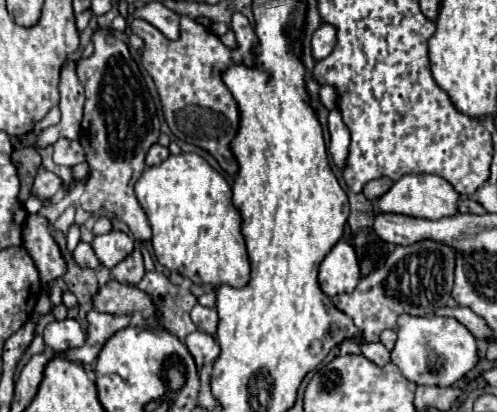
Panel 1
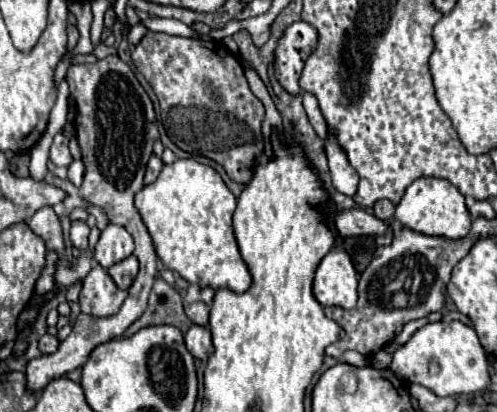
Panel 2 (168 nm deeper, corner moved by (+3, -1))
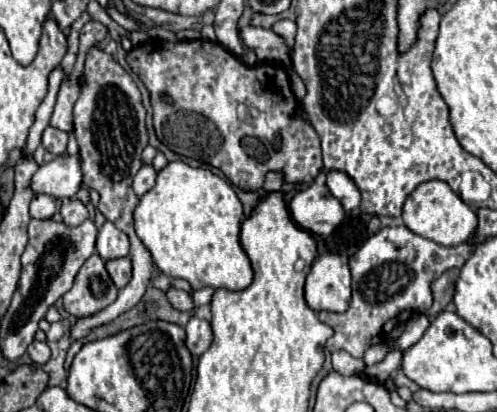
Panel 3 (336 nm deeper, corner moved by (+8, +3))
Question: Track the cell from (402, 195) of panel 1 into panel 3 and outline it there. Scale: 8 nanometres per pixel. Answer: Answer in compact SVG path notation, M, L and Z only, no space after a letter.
M440 180L424 182L408 196L404 204L402 220L404 220L404 226L414 234L442 246L458 246L460 242L466 242L476 232L476 226L478 226L476 212L456 192L452 192L452 188L446 182L440 182Z

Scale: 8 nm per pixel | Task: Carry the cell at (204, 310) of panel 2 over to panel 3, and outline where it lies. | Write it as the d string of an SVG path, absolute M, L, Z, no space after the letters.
M168 288L166 292L168 296L168 302L176 308L176 310L192 310L194 308L194 302L192 302L192 296L184 290L178 290L178 288Z

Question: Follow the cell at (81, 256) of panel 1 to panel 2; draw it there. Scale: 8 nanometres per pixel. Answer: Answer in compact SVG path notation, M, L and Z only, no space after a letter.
M73 222L71 224L71 242L77 250L85 250L85 246L89 246L87 236L89 236L89 228L85 222Z

